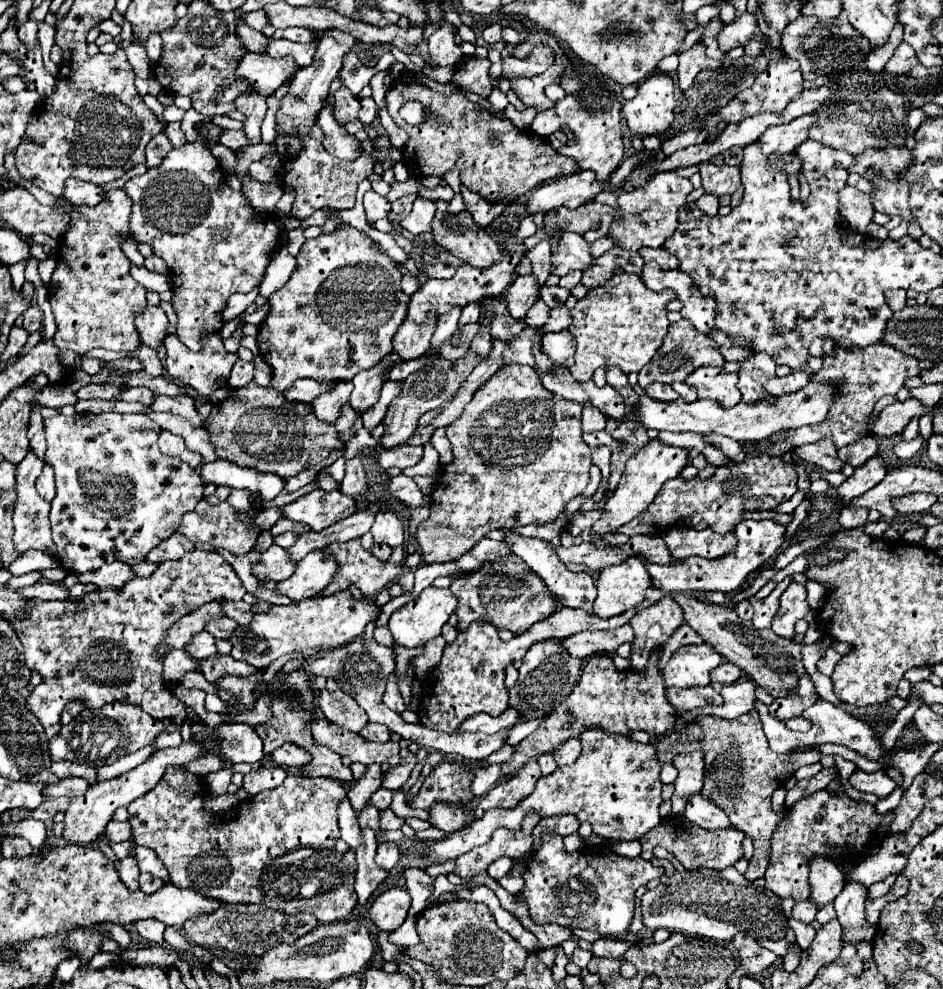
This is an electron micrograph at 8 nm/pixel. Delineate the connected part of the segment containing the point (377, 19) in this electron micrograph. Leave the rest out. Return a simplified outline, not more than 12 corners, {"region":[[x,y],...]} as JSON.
{"region":[[357,9],[361,21],[383,27],[389,25],[379,9]]}

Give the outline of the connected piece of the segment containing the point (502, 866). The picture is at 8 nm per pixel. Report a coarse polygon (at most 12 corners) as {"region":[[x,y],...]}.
{"region":[[501,857],[487,873],[493,879],[501,879],[511,871],[515,861],[511,857]]}

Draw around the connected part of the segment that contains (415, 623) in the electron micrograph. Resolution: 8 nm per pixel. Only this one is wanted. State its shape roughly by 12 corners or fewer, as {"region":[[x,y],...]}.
{"region":[[427,587],[387,627],[415,649],[441,635],[455,611],[449,589]]}

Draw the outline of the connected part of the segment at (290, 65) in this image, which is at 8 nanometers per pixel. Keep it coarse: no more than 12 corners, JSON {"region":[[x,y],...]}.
{"region":[[247,51],[235,75],[257,83],[271,95],[293,79],[299,65],[293,57],[273,59]]}

